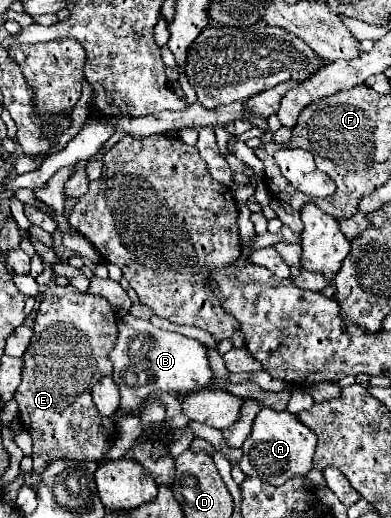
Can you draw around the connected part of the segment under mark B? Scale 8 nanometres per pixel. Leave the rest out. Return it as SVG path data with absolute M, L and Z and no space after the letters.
M124 315L118 321L118 339L114 351L110 351L112 377L120 389L120 407L134 411L142 399L148 399L154 391L166 393L190 393L204 387L214 375L208 367L206 347L180 333L162 331L150 321Z

